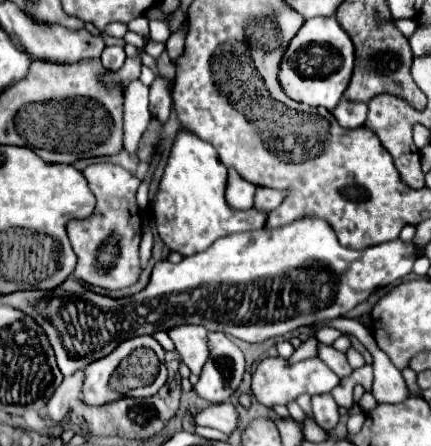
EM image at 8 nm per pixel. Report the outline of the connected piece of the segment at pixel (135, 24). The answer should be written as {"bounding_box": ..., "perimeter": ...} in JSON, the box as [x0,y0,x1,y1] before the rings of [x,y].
{"bounding_box":[128,16,149,43],"perimeter":[[[146,16],[133,19],[128,23],[129,30],[142,34],[147,43],[149,41],[149,31],[146,32],[145,27],[149,27],[149,20]]]}

